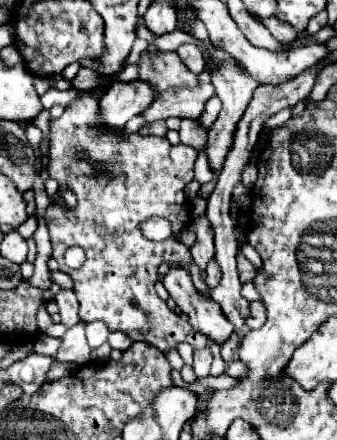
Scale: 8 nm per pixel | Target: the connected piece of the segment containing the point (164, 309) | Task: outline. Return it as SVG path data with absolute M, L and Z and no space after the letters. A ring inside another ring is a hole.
M95 89L83 91L77 101L65 107L63 115L59 119L51 121L51 155L49 155L49 165L47 171L49 175L71 189L79 203L75 209L67 209L65 205L51 203L43 219L47 223L49 235L51 235L51 245L53 245L53 257L59 263L59 269L69 273L73 279L73 291L79 301L79 317L81 321L103 321L109 331L121 331L121 327L141 327L141 335L137 339L149 341L161 351L173 349L179 343L189 343L193 349L203 349L207 347L209 341L201 337L201 333L195 333L193 327L185 317L169 309L169 305L157 295L155 283L159 277L159 267L163 263L181 263L189 267L193 263L193 257L189 253L189 247L177 241L177 233L189 227L191 223L191 209L189 201L185 197L185 185L193 181L193 163L197 159L197 151L193 147L187 147L183 143L171 145L165 137L157 135L139 135L131 133L129 137L123 137L121 131L111 131L101 123L99 115L99 95ZM149 217L165 217L173 225L173 235L161 243L153 243L145 239L139 231L139 223L149 219ZM79 245L87 253L87 261L81 269L69 269L63 263L63 253L65 249Z

